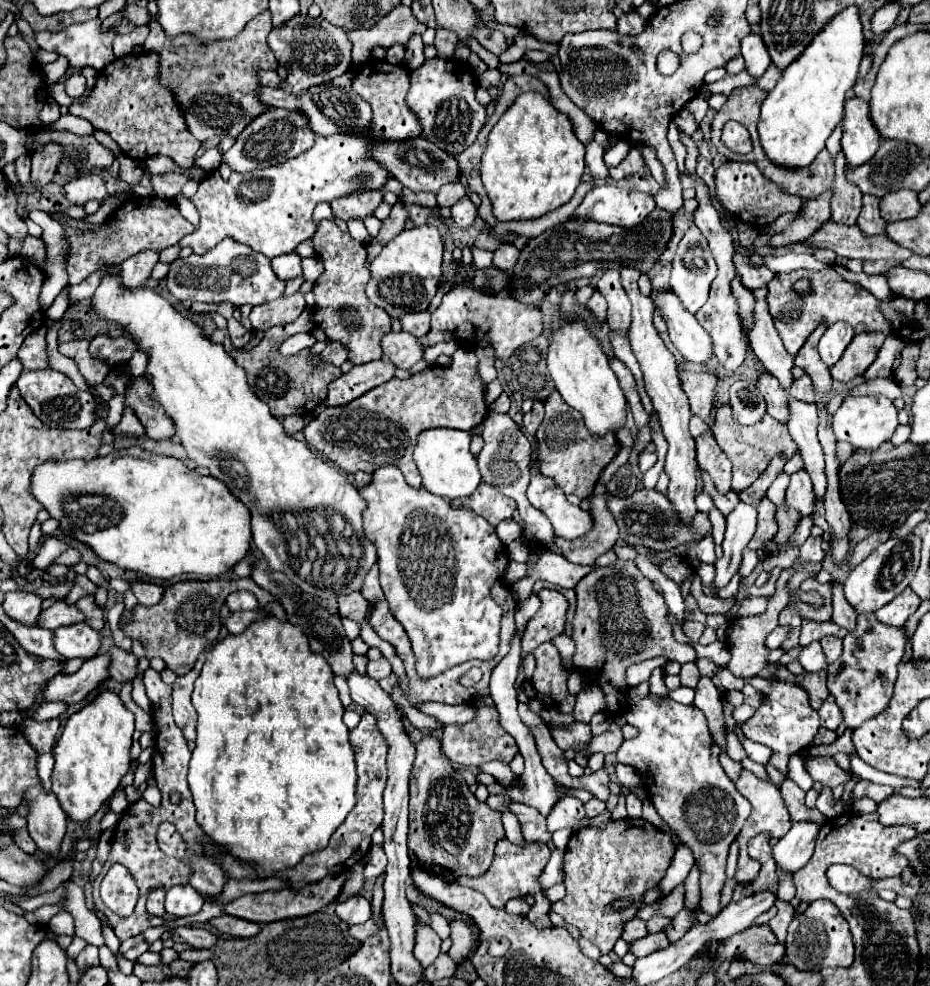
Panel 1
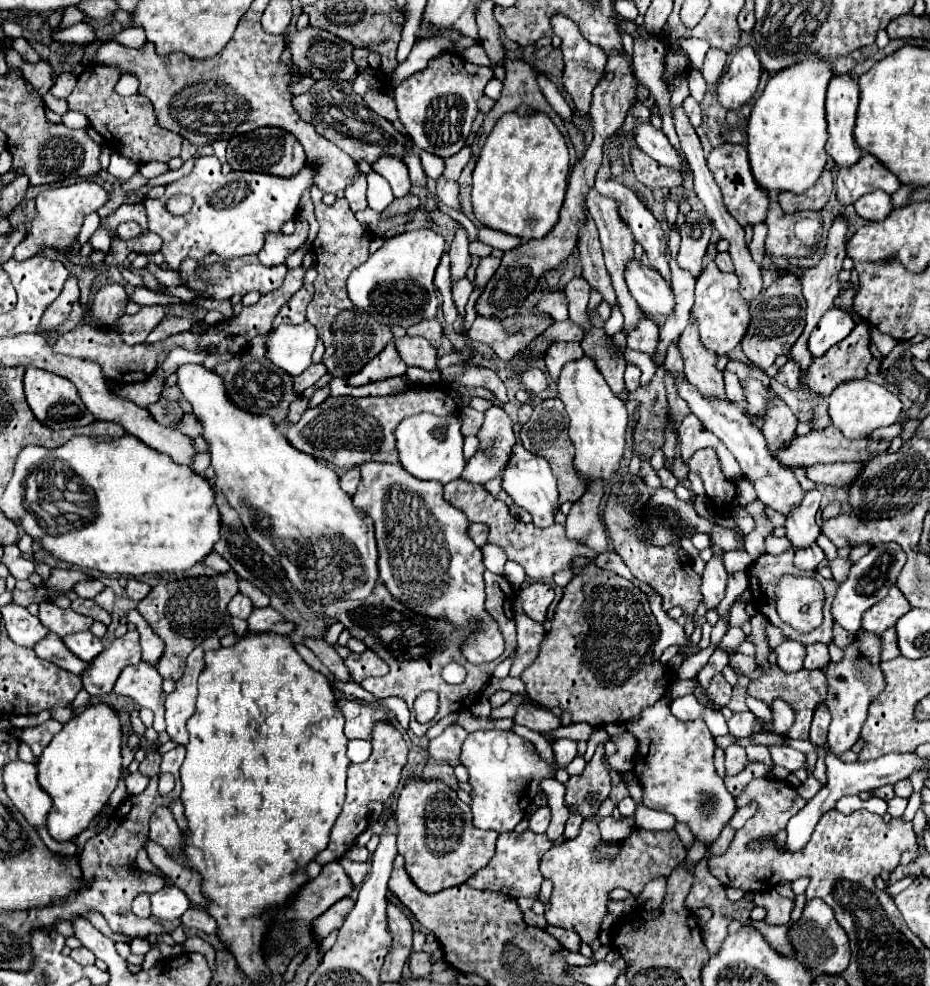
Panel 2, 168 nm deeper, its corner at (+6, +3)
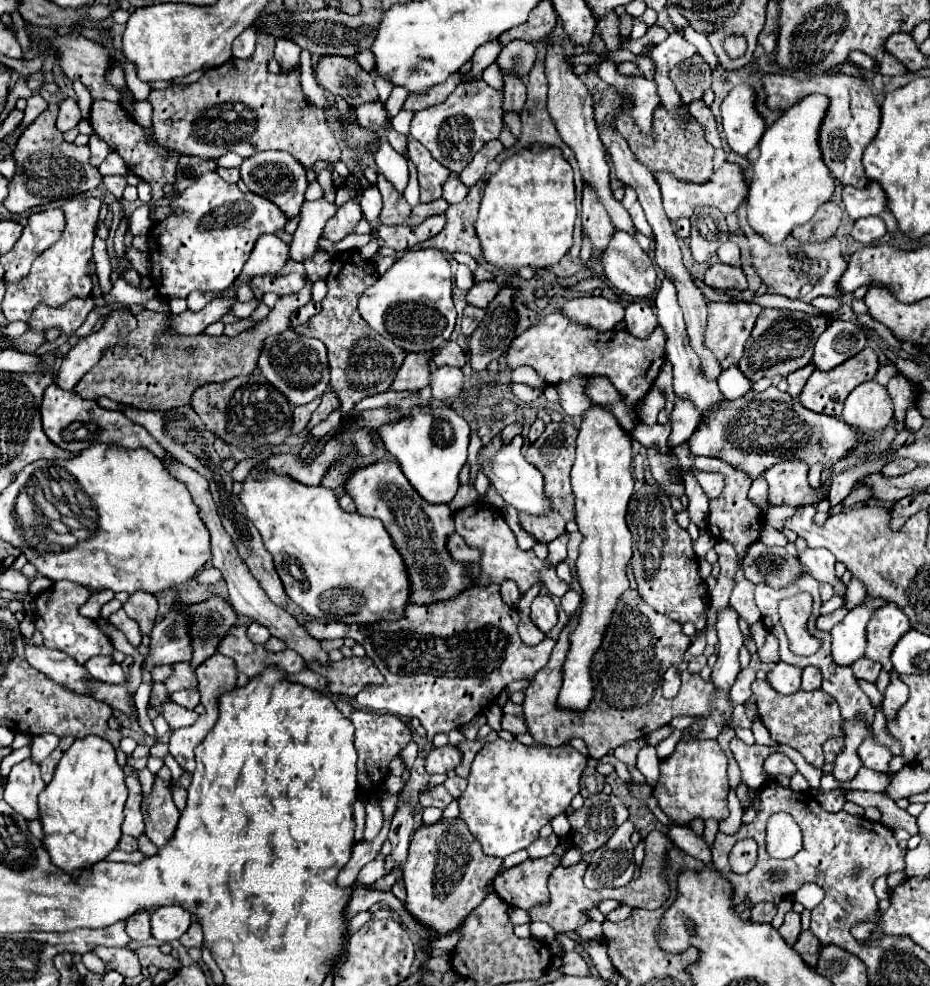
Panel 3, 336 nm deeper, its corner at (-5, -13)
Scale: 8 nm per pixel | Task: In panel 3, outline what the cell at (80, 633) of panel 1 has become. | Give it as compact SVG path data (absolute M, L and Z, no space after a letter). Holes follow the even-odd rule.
M93 656L83 666L95 680L101 680L107 684L123 684L125 682L125 672L111 656Z

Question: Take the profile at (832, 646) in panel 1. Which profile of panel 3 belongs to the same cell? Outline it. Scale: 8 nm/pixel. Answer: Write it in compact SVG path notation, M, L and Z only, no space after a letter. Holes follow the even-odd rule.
M807 666L807 668L803 670L803 684L801 684L801 690L807 690L807 692L817 690L817 688L821 688L821 682L823 682L823 674L821 674L819 668Z

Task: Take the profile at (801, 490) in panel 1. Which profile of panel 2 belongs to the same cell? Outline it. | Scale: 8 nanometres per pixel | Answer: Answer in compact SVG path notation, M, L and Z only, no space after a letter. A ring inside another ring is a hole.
M810 490L804 494L804 500L792 510L786 518L786 538L794 548L808 548L816 544L820 528L816 524L816 512L820 508L820 492Z

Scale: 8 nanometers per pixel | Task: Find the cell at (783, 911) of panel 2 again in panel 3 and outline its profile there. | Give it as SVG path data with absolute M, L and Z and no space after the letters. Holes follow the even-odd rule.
M791 910L791 912L785 914L785 922L783 922L783 926L779 928L779 934L783 936L783 940L785 940L789 946L795 944L797 936L801 934L801 922L799 922L799 914L797 914L797 912Z

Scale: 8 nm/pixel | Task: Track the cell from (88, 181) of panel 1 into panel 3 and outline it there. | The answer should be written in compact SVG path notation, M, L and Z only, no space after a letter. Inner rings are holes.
M73 197L66 200L63 205L65 228L61 238L33 262L33 268L29 270L29 276L25 276L25 280L17 284L7 284L7 292L3 298L3 314L9 322L13 320L25 322L39 302L45 302L49 306L61 306L73 296L85 298L91 294L93 286L91 286L87 262L91 258L91 244L95 238L93 228L99 218L99 210L101 210L99 198Z

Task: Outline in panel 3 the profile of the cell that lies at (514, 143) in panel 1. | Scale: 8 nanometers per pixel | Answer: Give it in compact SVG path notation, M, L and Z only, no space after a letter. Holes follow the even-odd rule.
M525 148L501 162L501 168L485 182L479 216L475 222L477 236L485 260L505 272L515 272L519 266L549 268L557 264L573 246L573 222L575 222L575 184L573 168L565 160L561 148Z

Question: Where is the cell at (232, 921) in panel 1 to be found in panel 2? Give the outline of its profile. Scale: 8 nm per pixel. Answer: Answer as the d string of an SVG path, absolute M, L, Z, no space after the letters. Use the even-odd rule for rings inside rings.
M190 908L182 914L180 922L188 928L198 928L204 930L206 934L212 934L216 930L216 922L212 922L212 916L208 916L208 912L198 910L198 908Z

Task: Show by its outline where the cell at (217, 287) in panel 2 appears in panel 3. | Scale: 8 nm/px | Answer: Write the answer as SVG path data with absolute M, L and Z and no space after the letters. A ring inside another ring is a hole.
M289 262L277 276L255 276L251 280L251 288L259 292L275 292L279 296L295 294L305 284L305 268L299 262Z

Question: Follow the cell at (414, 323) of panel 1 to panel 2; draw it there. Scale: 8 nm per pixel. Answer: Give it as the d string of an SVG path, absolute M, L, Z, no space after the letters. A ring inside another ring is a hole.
M432 318L432 320L424 320L412 328L408 328L408 334L410 336L422 336L426 338L430 344L436 344L440 338L442 338L442 324Z

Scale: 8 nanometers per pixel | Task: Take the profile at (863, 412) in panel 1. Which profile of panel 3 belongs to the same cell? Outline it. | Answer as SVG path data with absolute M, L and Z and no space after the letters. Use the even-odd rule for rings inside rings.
M869 380L859 384L845 400L843 420L861 434L883 432L893 418L893 400L889 392Z

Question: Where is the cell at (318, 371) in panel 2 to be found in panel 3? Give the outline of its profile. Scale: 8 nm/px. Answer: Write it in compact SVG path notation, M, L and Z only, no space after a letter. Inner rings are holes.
M317 396L313 402L297 406L293 410L293 432L303 432L305 430L305 424L309 422L309 418L315 412L315 408L319 406L319 402L321 402L321 396Z

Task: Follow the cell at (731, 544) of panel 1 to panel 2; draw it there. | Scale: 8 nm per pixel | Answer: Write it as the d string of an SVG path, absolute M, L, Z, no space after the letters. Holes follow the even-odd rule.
M714 556L702 574L702 596L706 610L712 610L720 604L720 600L726 594L726 584L728 584L728 572L722 564L720 556Z

